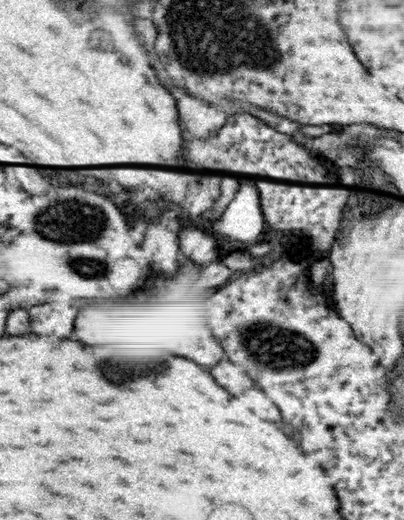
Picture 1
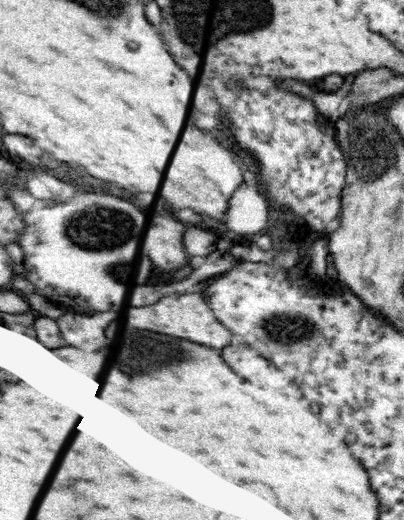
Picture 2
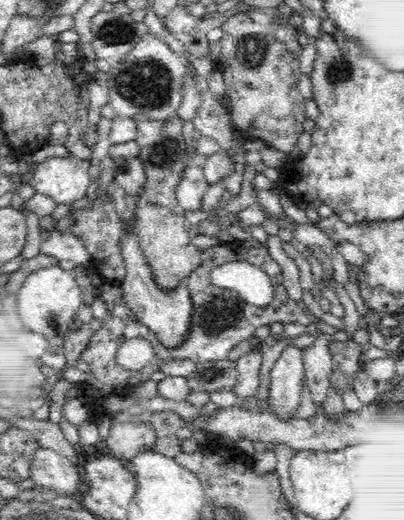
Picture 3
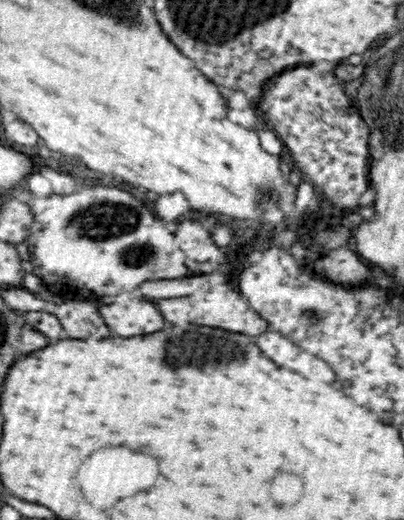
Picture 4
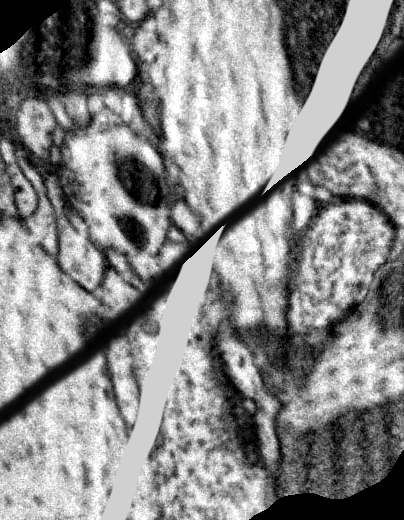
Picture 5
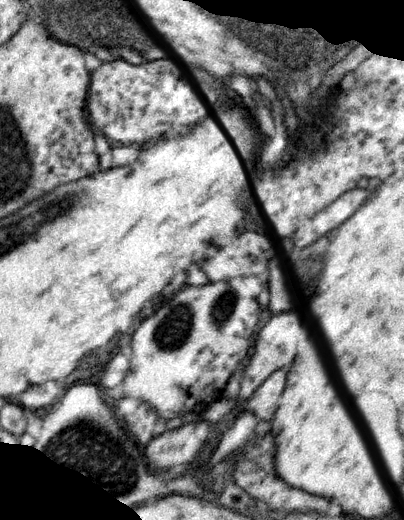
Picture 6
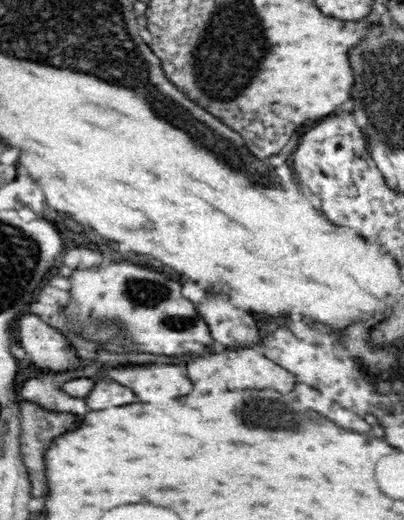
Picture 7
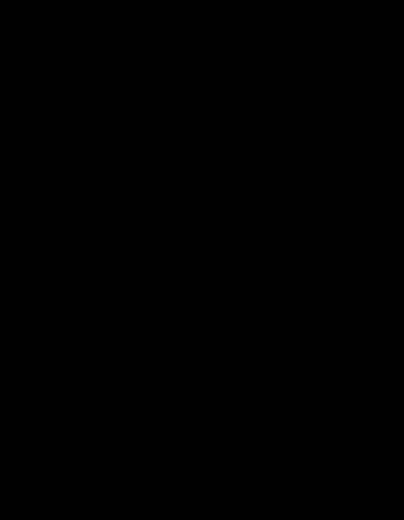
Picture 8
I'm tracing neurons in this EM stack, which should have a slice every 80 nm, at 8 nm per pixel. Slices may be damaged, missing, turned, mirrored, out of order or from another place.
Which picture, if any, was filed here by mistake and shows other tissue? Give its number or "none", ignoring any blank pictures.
3

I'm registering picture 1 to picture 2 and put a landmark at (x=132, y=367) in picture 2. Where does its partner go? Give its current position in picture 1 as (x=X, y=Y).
(x=128, y=382)

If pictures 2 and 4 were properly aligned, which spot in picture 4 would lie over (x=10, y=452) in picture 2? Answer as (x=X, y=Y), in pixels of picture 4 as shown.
(x=35, y=412)

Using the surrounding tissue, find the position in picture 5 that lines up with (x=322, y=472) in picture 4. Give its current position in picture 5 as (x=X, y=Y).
(x=52, y=470)

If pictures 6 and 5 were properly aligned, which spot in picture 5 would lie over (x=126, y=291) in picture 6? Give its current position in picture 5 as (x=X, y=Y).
(x=196, y=171)

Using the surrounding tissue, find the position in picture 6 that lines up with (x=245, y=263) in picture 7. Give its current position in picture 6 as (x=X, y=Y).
(x=190, y=221)

